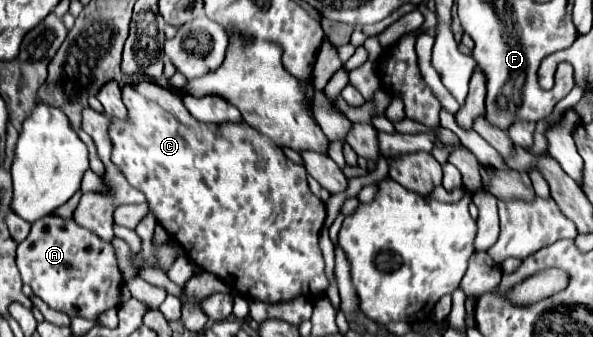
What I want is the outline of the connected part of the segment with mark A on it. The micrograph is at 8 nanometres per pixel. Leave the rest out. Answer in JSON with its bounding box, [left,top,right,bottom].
[16,216,122,318]

